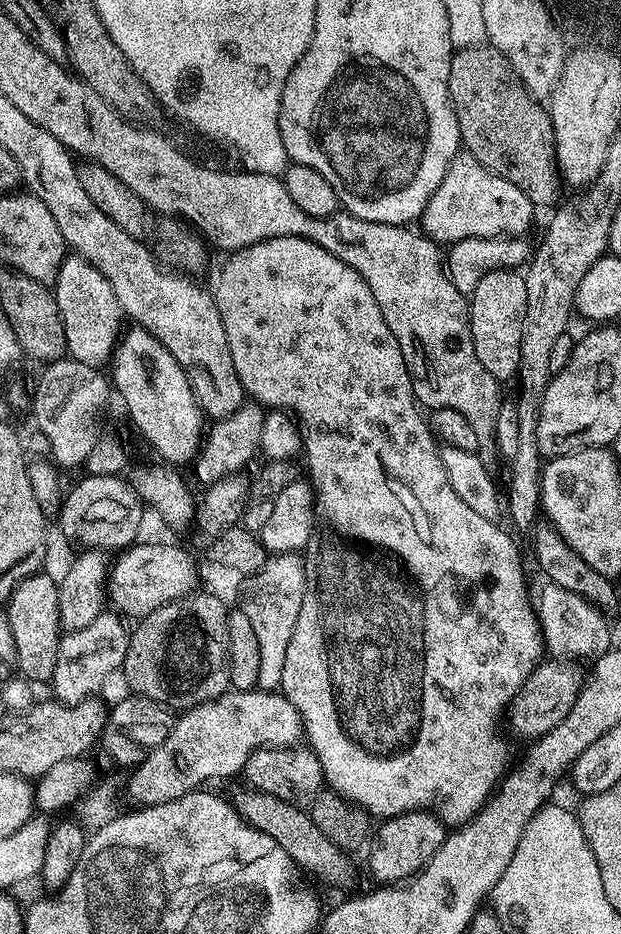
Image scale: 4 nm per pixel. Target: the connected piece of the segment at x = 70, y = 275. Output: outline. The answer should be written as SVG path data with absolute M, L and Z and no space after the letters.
M68 254L58 270L54 291L66 330L67 355L97 369L107 365L122 335L120 303L110 290L110 282L86 258Z

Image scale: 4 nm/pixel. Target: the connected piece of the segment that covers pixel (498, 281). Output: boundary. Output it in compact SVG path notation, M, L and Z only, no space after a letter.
M496 268L484 275L478 286L474 286L468 300L468 325L474 338L474 354L478 354L478 362L482 362L486 374L493 376L497 382L505 382L516 376L522 354L522 318L526 318L526 282L519 271Z

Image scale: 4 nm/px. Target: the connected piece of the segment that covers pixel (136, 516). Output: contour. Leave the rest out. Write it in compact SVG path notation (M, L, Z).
M85 475L72 489L67 489L58 509L60 532L84 550L123 550L137 539L144 520L145 505L131 483L120 476Z

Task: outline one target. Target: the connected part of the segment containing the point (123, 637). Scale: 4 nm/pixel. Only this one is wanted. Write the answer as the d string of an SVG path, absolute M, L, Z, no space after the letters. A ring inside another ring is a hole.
M105 610L100 613L86 630L69 632L61 635L58 646L58 662L54 666L54 674L50 687L57 701L65 706L81 704L83 700L95 697L96 691L124 667L126 650L128 649L129 629L124 629L125 621L119 615Z

